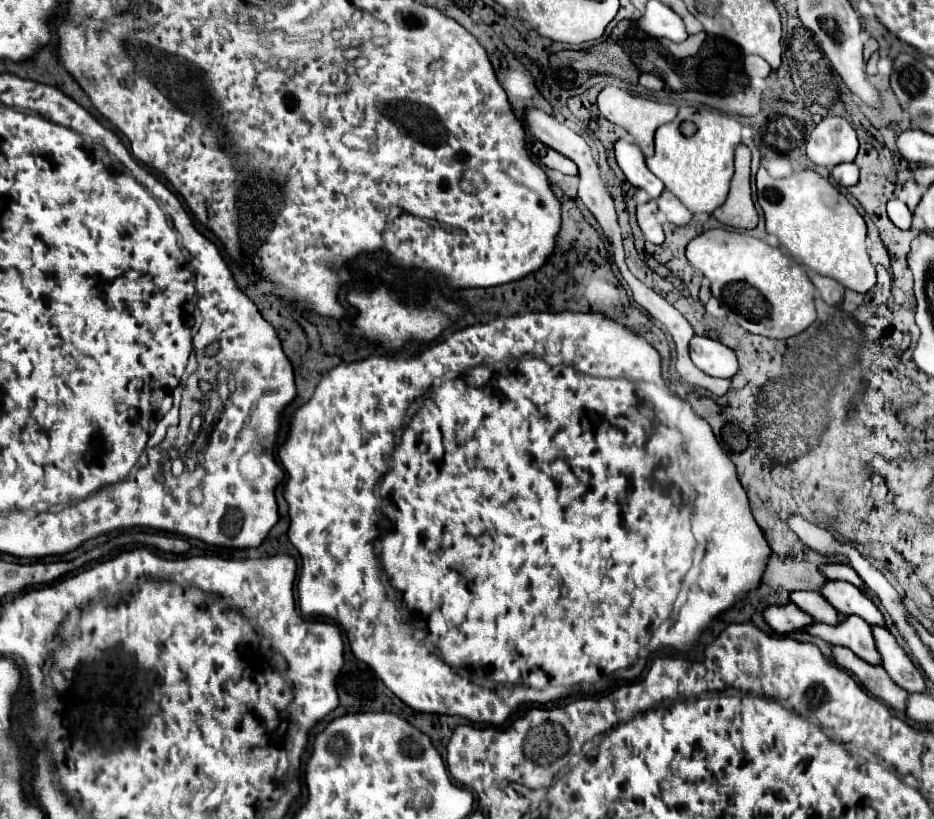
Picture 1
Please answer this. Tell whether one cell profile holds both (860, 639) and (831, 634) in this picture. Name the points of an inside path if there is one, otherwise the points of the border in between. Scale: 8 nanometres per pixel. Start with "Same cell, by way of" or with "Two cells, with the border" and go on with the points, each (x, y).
Same cell, by way of (853, 631)

